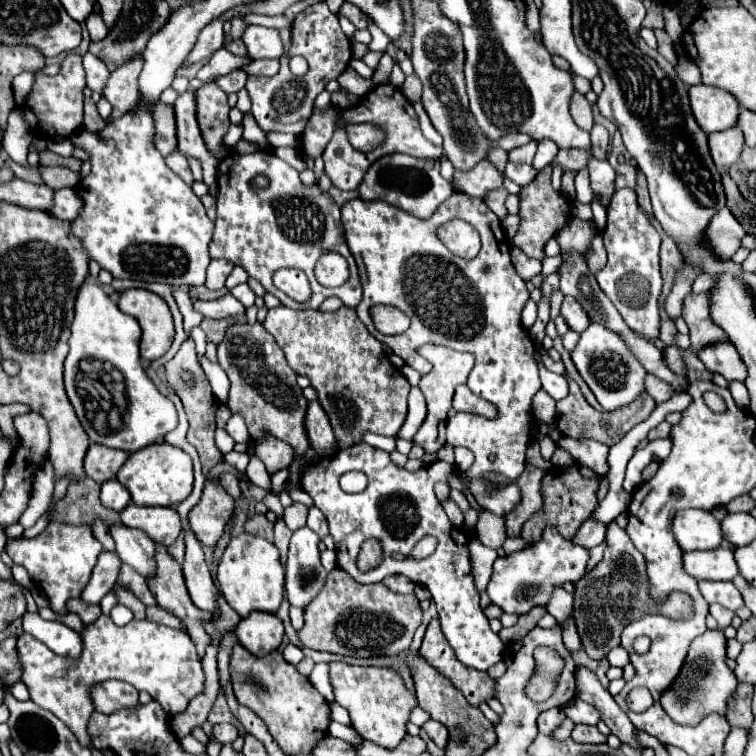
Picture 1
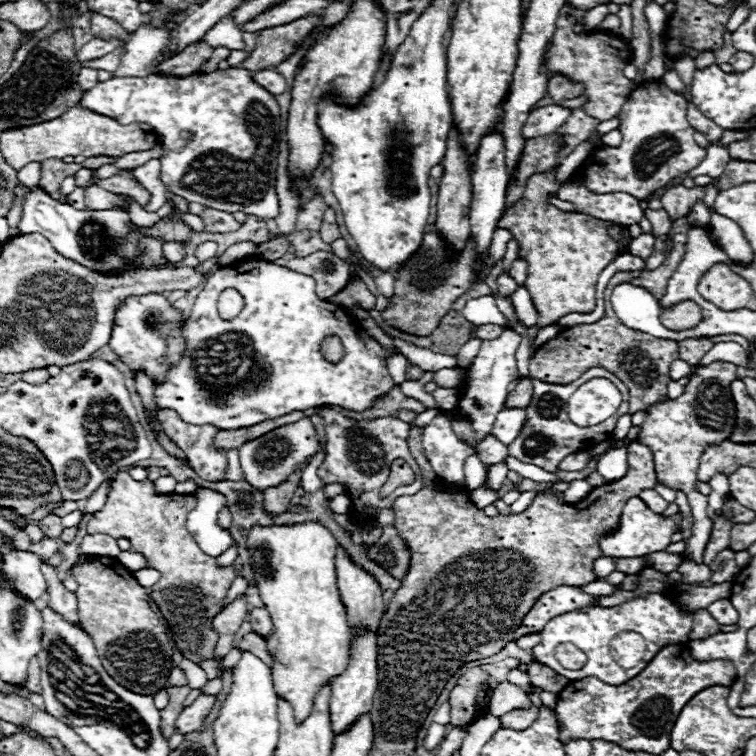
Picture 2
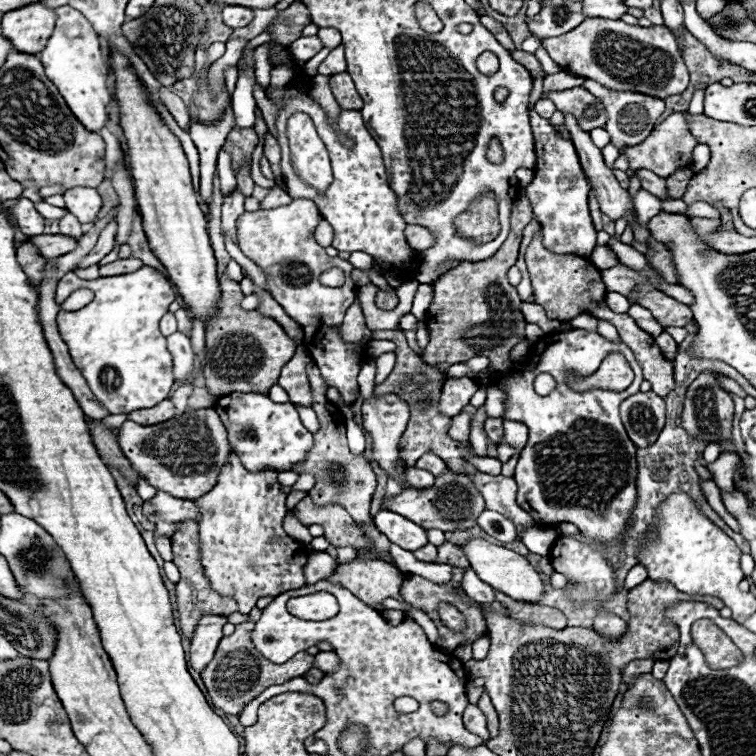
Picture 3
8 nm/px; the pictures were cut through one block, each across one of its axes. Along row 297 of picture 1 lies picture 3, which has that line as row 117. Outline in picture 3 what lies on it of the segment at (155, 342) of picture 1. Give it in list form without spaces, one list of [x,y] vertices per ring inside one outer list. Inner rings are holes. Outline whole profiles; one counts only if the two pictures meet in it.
[[[114,54],[110,56],[110,66],[116,74],[120,126],[126,136],[128,166],[134,178],[144,232],[152,252],[164,264],[170,280],[176,284],[178,292],[188,304],[188,310],[194,314],[194,318],[206,324],[218,310],[222,292],[216,276],[216,258],[206,230],[206,216],[200,210],[196,192],[192,188],[188,160],[178,138],[164,126],[156,110],[150,106],[148,92],[140,86],[138,78],[128,68],[126,58],[122,54]]]

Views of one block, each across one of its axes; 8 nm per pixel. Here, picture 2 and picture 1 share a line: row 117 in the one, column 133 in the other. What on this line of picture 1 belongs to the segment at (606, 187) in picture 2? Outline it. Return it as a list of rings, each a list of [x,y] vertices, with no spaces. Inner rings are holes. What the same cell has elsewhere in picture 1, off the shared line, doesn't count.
[[[100,616],[94,624],[84,628],[82,640],[84,650],[78,660],[54,656],[52,650],[44,648],[40,640],[28,634],[18,638],[16,650],[24,664],[22,680],[28,686],[30,700],[40,708],[50,710],[68,728],[72,728],[72,734],[84,748],[92,748],[90,736],[86,734],[86,722],[94,712],[88,692],[96,682],[116,678],[132,684],[136,690],[146,690],[170,716],[182,712],[188,706],[188,700],[202,692],[204,672],[190,636],[182,630],[148,620],[132,620],[120,628],[110,620],[110,616]]]

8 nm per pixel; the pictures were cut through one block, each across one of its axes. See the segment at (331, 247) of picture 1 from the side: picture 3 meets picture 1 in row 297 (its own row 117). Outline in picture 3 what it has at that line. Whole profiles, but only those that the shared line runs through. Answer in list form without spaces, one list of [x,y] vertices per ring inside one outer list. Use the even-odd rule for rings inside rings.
[[[294,70],[290,82],[282,88],[276,88],[270,92],[270,100],[274,104],[286,106],[286,112],[280,112],[280,116],[276,116],[276,130],[278,130],[278,144],[282,150],[282,174],[288,186],[288,194],[292,198],[310,198],[316,202],[320,214],[324,220],[328,220],[334,228],[334,240],[332,246],[340,252],[366,252],[374,258],[378,258],[380,262],[388,264],[382,270],[390,272],[394,270],[400,280],[408,280],[416,274],[418,264],[420,264],[420,252],[412,250],[404,238],[404,228],[406,222],[402,220],[402,216],[396,210],[396,196],[390,190],[388,184],[388,176],[384,170],[384,162],[382,162],[382,152],[380,146],[376,144],[376,140],[370,136],[370,132],[364,128],[362,116],[358,110],[340,110],[340,116],[336,118],[334,124],[330,124],[330,118],[326,116],[326,112],[322,110],[320,104],[316,104],[310,96],[312,84],[310,80],[304,78],[304,74],[300,70]],[[288,90],[296,90],[294,96],[286,96]],[[294,112],[306,112],[314,124],[316,130],[320,134],[320,138],[324,140],[330,160],[332,160],[332,168],[334,168],[334,182],[330,184],[330,188],[324,194],[316,194],[314,188],[306,186],[304,182],[300,182],[300,178],[292,172],[292,164],[290,164],[290,154],[288,154],[288,142],[286,142],[286,120],[290,118],[290,114]],[[336,130],[346,132],[352,140],[354,140],[354,148],[346,150],[338,140],[336,140]]]

